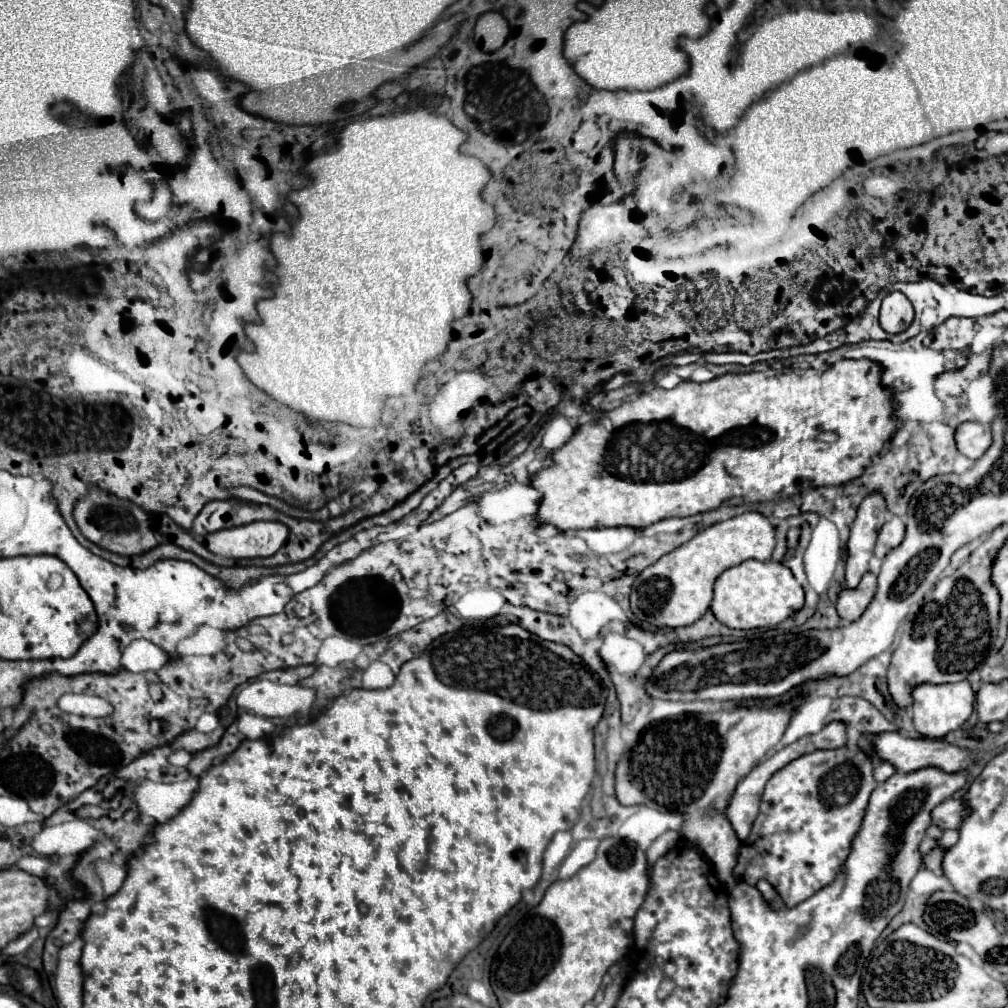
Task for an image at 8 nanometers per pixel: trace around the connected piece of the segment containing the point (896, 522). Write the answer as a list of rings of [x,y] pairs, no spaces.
[[[892,516],[882,530],[878,532],[878,542],[876,542],[876,556],[884,558],[892,548],[896,548],[904,540],[906,524],[900,516]]]

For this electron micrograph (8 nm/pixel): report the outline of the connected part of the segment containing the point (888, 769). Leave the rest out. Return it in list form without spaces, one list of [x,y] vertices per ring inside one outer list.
[[[882,762],[882,764],[878,764],[878,766],[874,768],[874,780],[876,780],[876,782],[884,782],[884,780],[888,780],[894,772],[896,772],[896,768],[894,768],[892,764]]]

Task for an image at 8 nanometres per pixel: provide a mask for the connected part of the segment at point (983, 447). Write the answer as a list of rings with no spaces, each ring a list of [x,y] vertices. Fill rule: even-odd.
[[[964,422],[956,428],[954,434],[956,448],[966,458],[980,458],[992,444],[992,430],[990,424],[976,424],[976,422]]]

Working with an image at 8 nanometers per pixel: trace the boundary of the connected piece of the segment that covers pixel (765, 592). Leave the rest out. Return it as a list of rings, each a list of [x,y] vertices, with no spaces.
[[[746,560],[738,566],[724,570],[714,582],[712,612],[718,622],[730,628],[770,628],[790,618],[804,606],[804,590],[796,582],[794,574],[780,562],[774,560]]]

